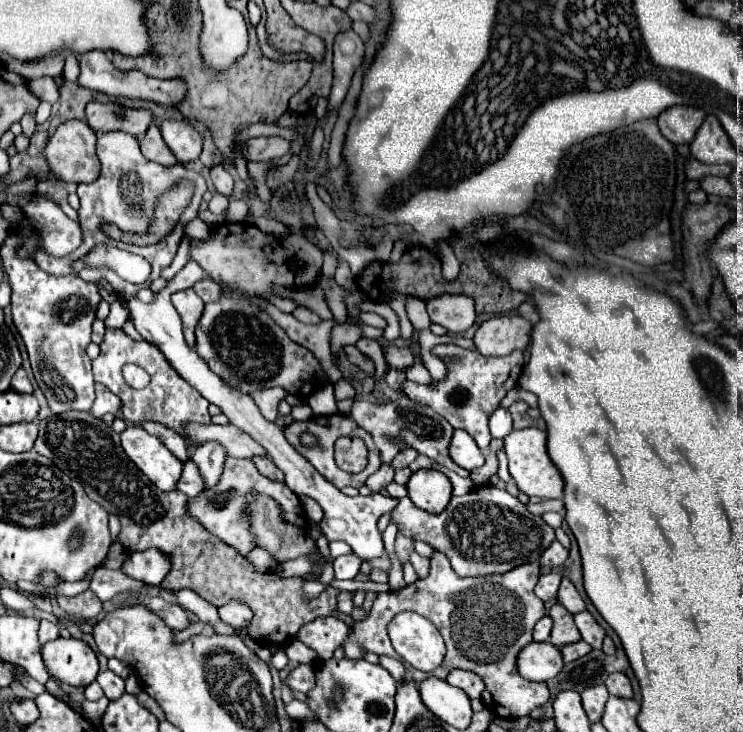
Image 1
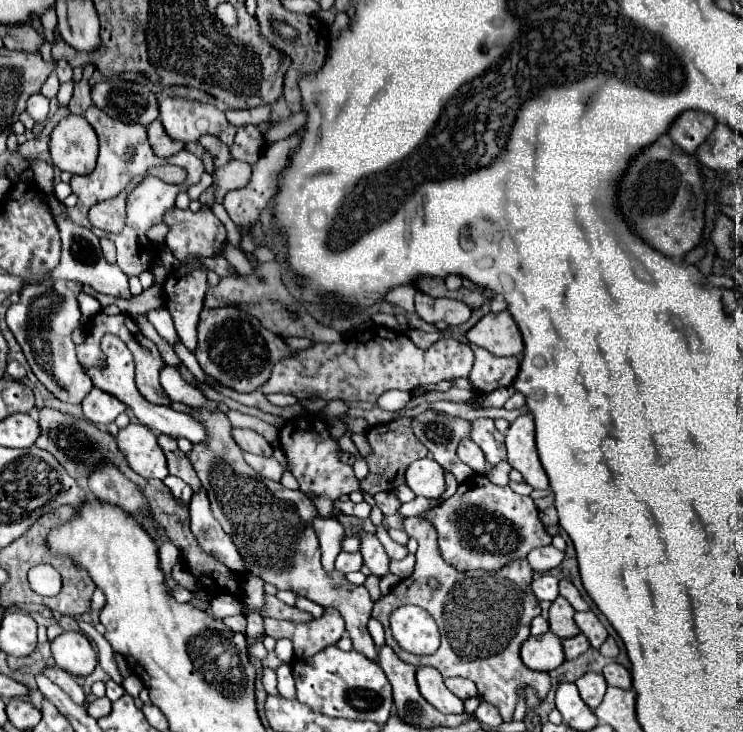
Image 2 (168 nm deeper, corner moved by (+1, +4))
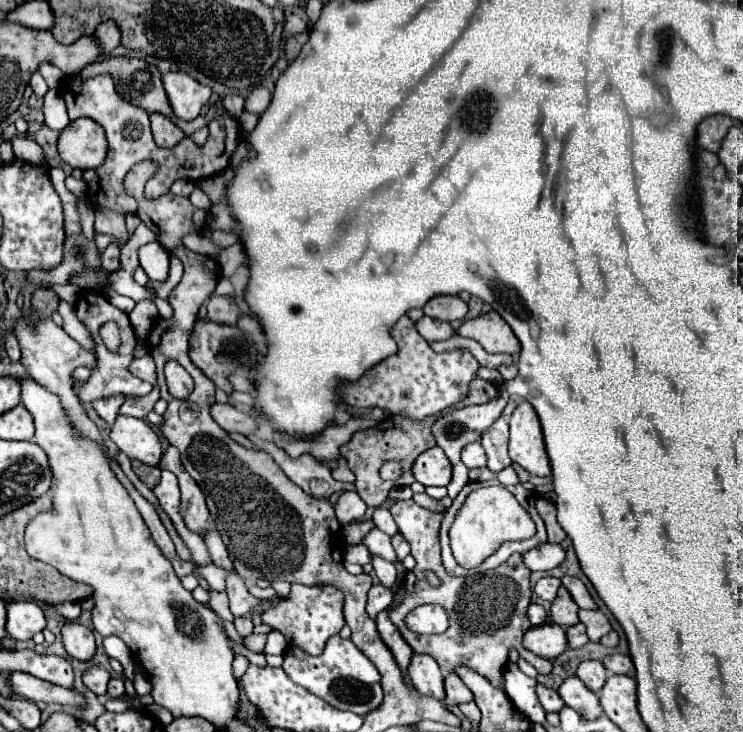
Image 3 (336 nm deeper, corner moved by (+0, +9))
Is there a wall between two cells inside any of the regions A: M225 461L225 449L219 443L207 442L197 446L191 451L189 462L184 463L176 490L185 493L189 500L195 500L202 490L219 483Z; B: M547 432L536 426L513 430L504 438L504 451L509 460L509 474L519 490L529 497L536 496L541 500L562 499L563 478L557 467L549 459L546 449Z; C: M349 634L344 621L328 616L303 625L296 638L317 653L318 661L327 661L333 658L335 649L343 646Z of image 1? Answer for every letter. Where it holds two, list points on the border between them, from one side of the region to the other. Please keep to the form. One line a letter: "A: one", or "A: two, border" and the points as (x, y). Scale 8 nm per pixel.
A: two, border (192, 459), (199, 474), (204, 489)
B: one
C: one

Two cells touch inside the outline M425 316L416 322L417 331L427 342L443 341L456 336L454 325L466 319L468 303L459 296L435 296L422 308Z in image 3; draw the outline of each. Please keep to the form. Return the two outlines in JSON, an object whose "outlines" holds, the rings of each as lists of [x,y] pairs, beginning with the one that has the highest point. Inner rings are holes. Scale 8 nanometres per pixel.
{"outlines":[[[[440,295],[427,302],[422,310],[426,316],[457,325],[466,319],[469,307],[468,303],[459,298],[458,295]]],[[[426,315],[416,322],[416,327],[427,342],[448,340],[448,338],[456,336],[456,328],[452,323],[445,323]]]]}

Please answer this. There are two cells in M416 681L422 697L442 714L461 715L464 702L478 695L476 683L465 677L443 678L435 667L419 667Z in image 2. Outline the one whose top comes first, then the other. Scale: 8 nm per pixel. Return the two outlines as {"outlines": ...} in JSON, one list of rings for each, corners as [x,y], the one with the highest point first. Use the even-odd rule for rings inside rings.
{"outlines":[[[[419,667],[416,670],[416,681],[422,697],[430,706],[442,714],[461,715],[464,712],[464,700],[456,697],[445,686],[443,675],[435,667]]],[[[448,677],[443,678],[444,684],[448,689],[459,697],[466,701],[478,695],[476,683],[471,679],[465,679],[465,677]]]]}

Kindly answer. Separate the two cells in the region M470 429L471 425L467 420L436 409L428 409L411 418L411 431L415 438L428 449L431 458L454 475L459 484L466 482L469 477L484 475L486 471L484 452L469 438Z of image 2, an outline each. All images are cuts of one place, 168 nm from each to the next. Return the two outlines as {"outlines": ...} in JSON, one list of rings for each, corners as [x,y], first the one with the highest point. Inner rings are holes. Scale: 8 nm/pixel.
{"outlines":[[[[428,409],[411,418],[415,438],[428,449],[431,458],[454,475],[459,484],[476,475],[457,455],[458,442],[469,436],[470,429],[467,420],[436,409]]],[[[469,436],[462,438],[458,442],[457,455],[460,461],[475,471],[476,475],[484,475],[487,464],[484,452],[481,451],[476,443],[473,443]]]]}

